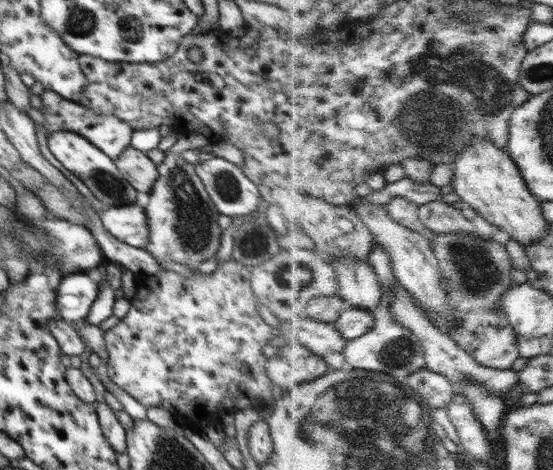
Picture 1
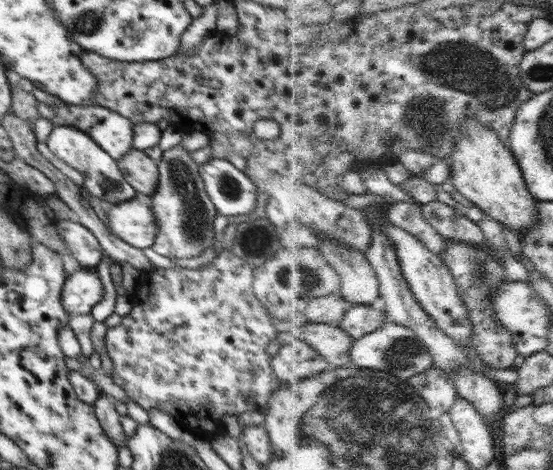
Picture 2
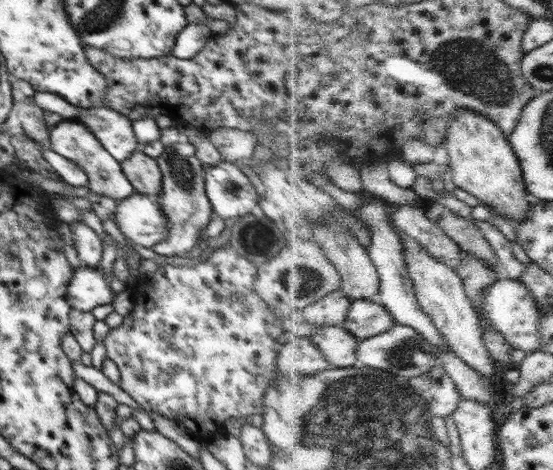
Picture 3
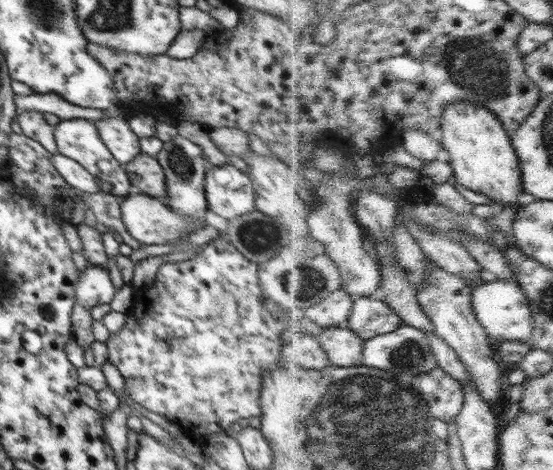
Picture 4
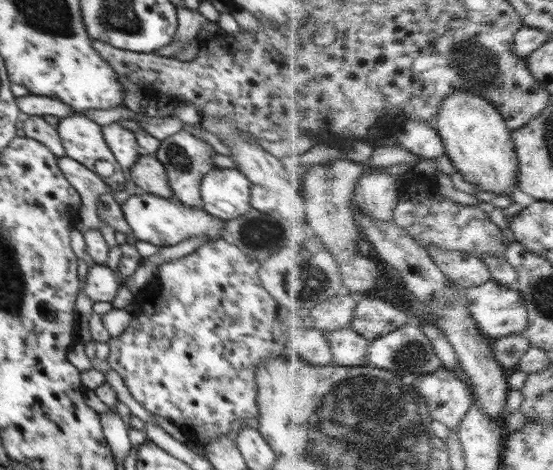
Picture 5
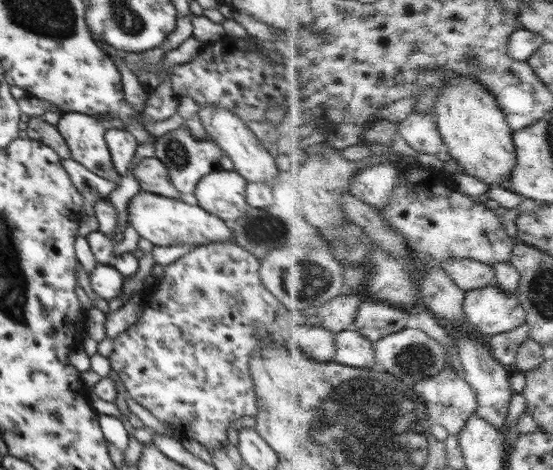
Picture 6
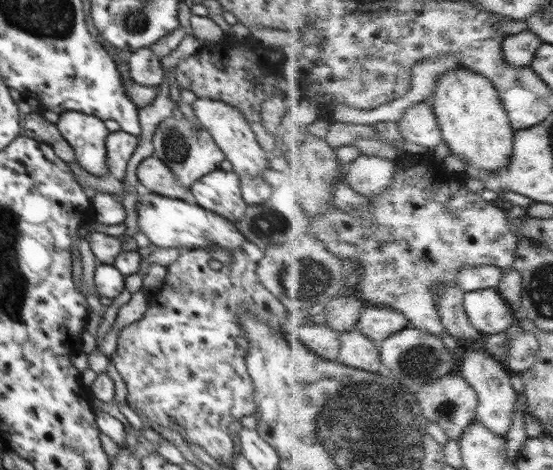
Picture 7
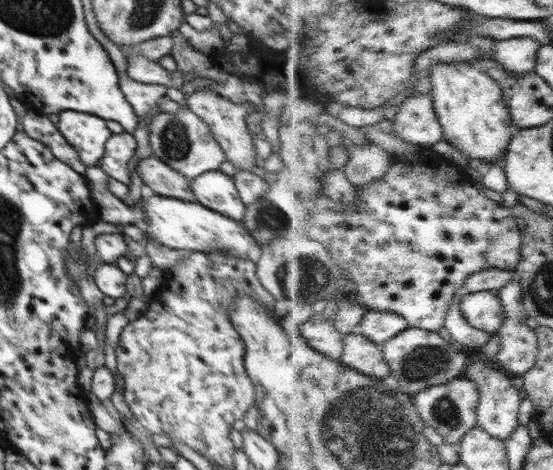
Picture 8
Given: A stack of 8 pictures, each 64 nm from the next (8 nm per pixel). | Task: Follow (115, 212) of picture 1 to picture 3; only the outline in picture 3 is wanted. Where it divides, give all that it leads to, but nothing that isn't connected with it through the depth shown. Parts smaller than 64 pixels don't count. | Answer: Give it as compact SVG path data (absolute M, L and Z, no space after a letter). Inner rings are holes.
M132 194L116 206L114 222L134 244L151 248L168 236L168 217L155 197Z

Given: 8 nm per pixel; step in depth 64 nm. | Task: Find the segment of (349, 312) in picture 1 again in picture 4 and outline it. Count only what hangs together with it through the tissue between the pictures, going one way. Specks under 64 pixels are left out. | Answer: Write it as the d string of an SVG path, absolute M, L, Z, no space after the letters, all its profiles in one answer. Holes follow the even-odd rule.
M380 295L372 297L356 297L355 311L351 316L351 324L349 326L351 326L353 330L367 342L376 339L378 336L396 332L402 324L404 324L404 317Z

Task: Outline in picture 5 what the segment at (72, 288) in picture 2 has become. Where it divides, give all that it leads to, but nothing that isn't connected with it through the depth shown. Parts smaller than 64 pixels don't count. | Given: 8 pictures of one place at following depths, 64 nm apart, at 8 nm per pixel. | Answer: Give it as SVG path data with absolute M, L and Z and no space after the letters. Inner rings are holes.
M95 263L94 266L89 267L86 280L81 288L84 296L92 299L94 303L100 301L112 303L122 284L118 283L114 270L107 265Z

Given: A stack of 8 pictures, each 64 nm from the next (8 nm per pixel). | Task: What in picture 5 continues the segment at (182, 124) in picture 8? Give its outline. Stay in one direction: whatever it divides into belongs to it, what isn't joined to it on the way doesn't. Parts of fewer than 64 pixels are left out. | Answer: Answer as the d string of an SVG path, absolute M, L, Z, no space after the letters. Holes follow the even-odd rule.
M184 130L160 141L160 147L154 156L164 165L174 202L182 203L186 207L204 208L200 197L200 184L205 174L216 167L212 159L214 154L215 151L209 143Z

